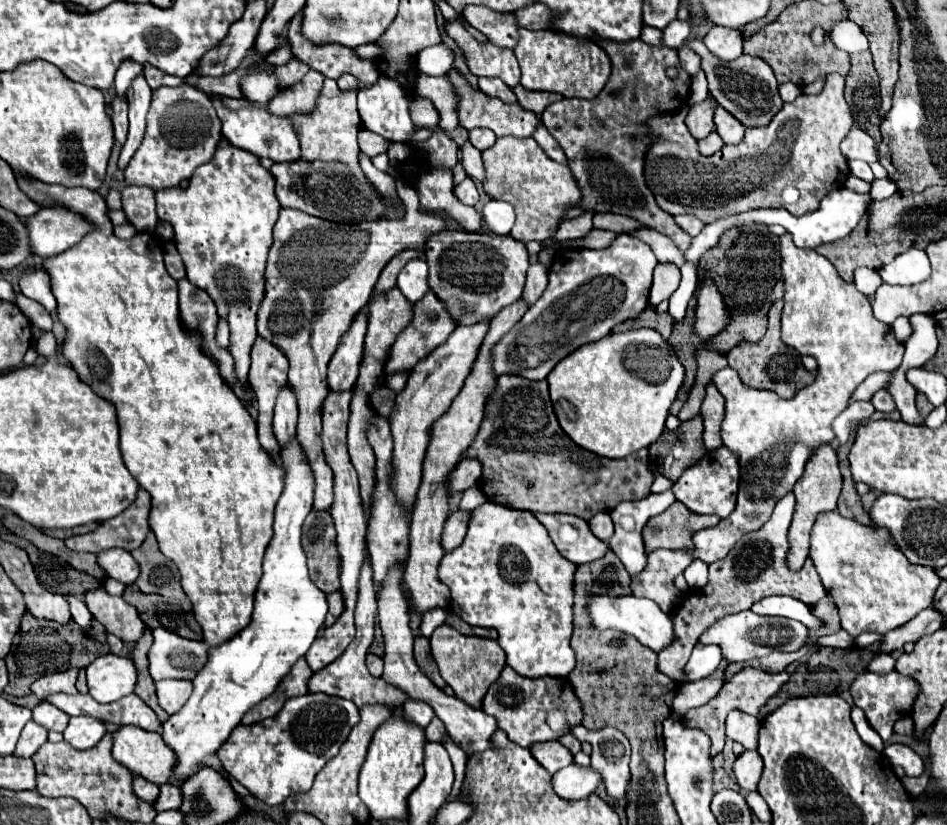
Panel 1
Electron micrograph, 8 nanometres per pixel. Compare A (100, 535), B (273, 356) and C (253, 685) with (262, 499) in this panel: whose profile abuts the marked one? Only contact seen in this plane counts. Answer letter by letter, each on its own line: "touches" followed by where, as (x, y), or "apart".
A: touches (150, 506)
B: touches (260, 444)
C: touches (259, 579)

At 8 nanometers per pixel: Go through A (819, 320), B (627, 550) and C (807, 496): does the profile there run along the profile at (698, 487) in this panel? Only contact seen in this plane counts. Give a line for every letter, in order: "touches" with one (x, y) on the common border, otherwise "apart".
A: touches (738, 482)
B: touches (673, 494)
C: apart

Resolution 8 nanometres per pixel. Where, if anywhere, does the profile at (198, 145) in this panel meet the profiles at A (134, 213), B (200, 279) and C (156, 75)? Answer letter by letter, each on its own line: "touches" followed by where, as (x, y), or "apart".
A: touches (140, 186)
B: touches (208, 160)
C: touches (169, 85)

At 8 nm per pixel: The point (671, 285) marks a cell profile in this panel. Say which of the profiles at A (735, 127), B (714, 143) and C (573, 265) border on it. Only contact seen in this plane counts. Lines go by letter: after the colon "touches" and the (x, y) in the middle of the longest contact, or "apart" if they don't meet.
A: apart
B: apart
C: touches (651, 283)

